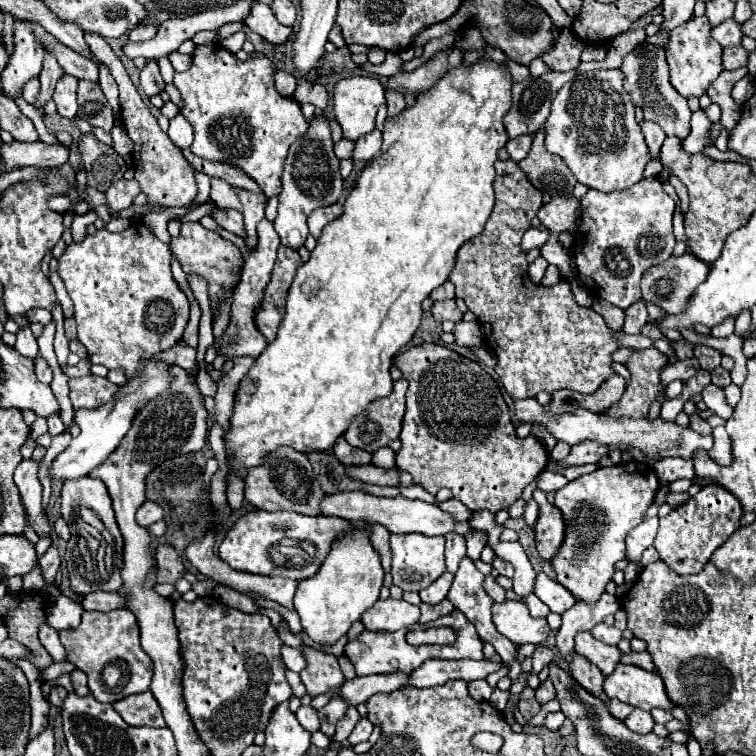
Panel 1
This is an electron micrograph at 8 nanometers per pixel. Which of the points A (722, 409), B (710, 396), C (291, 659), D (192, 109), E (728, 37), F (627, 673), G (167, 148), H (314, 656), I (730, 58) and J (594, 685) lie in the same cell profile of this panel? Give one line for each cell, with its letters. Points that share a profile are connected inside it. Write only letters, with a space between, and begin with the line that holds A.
A B
C
D
E
F
G
H
I
J

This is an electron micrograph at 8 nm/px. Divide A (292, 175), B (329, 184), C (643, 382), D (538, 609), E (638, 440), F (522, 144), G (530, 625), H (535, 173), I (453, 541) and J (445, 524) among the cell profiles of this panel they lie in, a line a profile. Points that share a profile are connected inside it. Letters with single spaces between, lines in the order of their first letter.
A B
C
D
E
F
G
H
I
J

